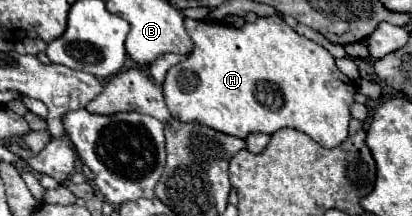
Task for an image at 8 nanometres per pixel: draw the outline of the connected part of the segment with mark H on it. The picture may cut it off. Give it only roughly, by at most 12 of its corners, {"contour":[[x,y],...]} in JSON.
{"contour":[[278,16],[192,18],[162,84],[236,138],[348,138],[356,86]]}

